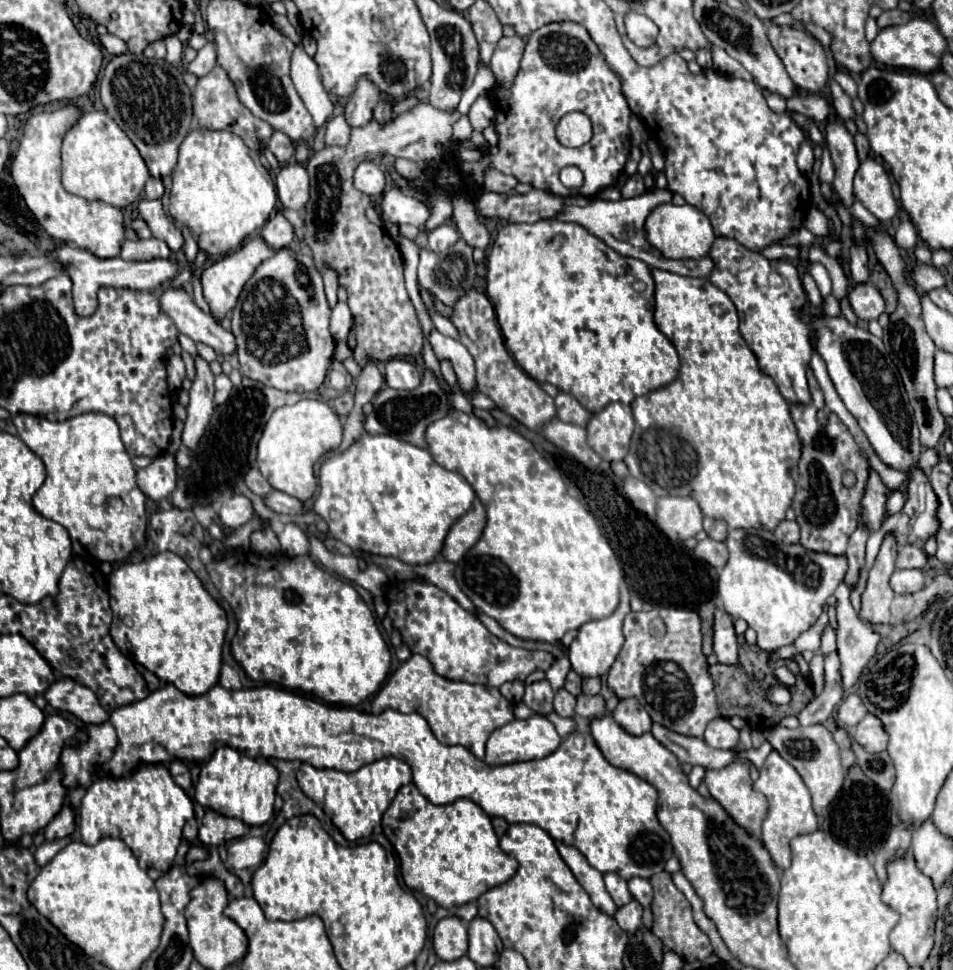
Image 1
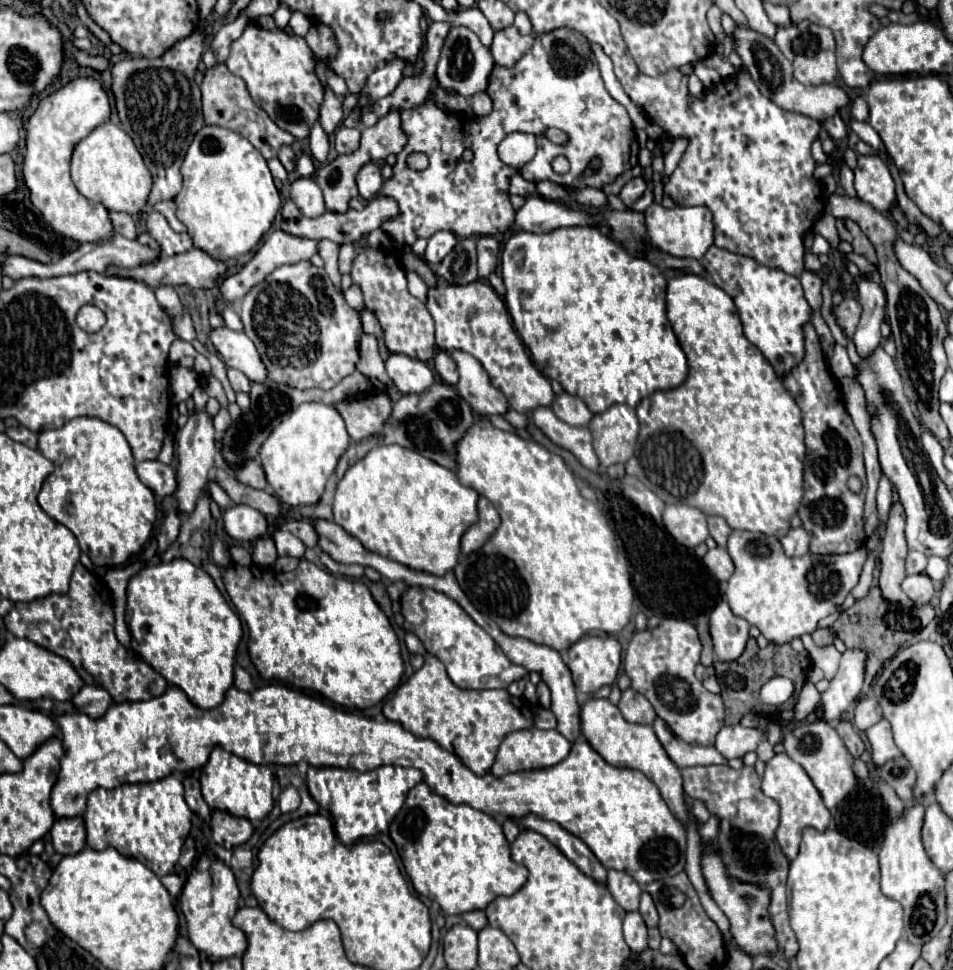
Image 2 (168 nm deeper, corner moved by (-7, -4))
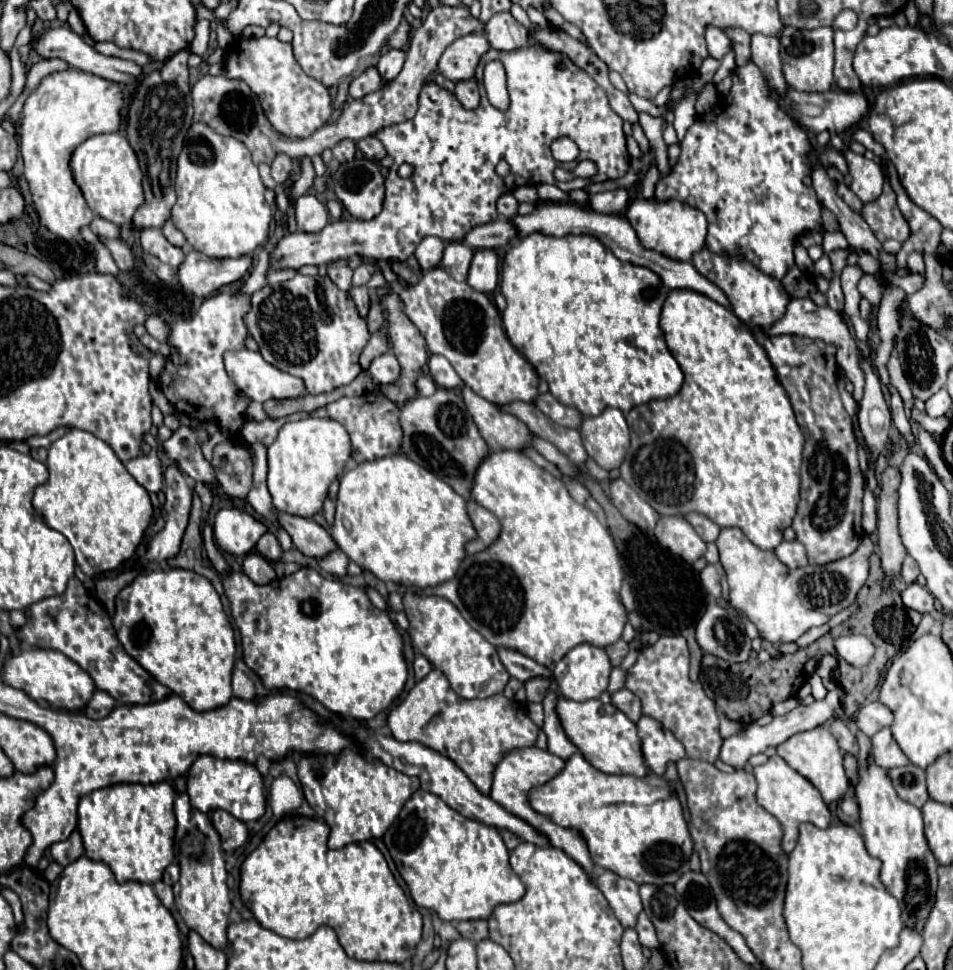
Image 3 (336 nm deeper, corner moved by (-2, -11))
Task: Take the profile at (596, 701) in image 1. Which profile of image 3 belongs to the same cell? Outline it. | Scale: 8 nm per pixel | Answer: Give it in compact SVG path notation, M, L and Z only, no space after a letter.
M614 668L614 670L612 670L612 674L610 674L608 692L610 692L610 694L614 694L616 690L620 690L620 688L624 686L624 682L626 682L626 670L622 670L622 668Z

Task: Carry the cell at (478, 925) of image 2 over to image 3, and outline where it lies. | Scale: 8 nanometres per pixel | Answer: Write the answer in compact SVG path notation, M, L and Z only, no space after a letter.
M468 920L468 922L458 922L458 932L472 942L488 938L488 922L486 920Z

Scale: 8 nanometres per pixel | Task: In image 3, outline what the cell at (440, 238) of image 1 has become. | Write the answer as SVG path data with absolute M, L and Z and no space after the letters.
M428 236L418 244L414 256L420 262L422 270L430 270L430 268L436 268L440 264L442 252L444 252L444 242L436 236Z

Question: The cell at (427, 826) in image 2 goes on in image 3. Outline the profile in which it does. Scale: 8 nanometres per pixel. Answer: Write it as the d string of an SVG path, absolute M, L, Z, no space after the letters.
M416 790L410 800L400 810L394 824L384 834L384 844L404 878L404 882L410 888L410 896L416 902L416 906L424 906L434 910L442 920L478 920L478 918L490 918L492 910L498 904L518 902L526 888L522 880L516 876L516 872L508 864L508 848L500 836L500 832L494 826L482 824L478 820L470 820L456 810L452 810L442 798Z

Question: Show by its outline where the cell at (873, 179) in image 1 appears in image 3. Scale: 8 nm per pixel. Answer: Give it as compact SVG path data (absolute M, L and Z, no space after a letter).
M852 150L846 152L850 176L852 176L852 192L862 200L862 202L872 202L882 194L882 184L884 176L880 166L870 160L868 156L860 156Z

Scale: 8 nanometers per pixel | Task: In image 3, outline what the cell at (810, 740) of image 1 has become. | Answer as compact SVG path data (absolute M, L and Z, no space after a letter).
M824 726L794 734L786 742L782 742L776 750L778 750L778 756L782 756L794 770L798 770L804 778L808 778L820 790L826 804L840 800L844 796L844 792L848 790L850 784L848 784L848 778L846 778L844 766L842 766L844 752L838 748L838 742Z

